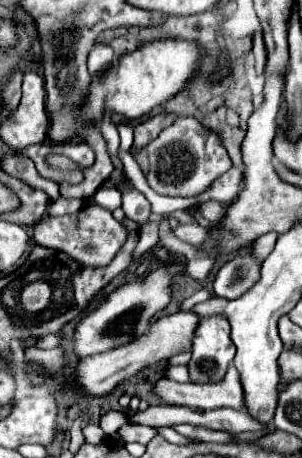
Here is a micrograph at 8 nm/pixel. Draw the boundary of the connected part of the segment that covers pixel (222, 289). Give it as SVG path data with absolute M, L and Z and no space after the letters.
M240 250L218 270L212 284L214 294L220 298L240 298L260 278L262 262L264 260L254 258L250 250Z

